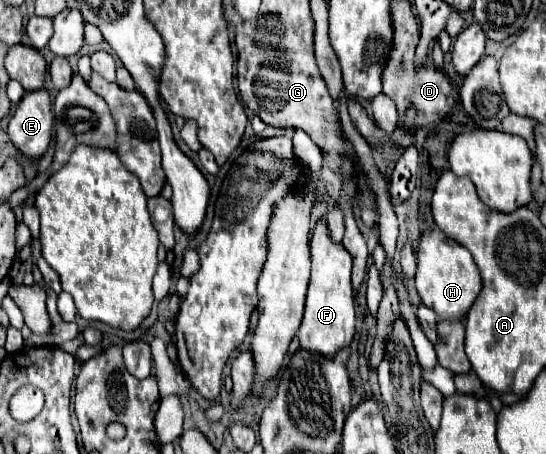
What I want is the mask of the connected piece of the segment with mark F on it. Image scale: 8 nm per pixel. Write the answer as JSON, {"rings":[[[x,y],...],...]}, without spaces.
{"rings":[[[323,219],[315,225],[311,237],[311,281],[305,303],[305,317],[297,331],[301,349],[317,351],[317,355],[335,357],[337,351],[347,347],[355,335],[355,303],[351,289],[351,255],[343,245],[335,245],[327,235]]]}

